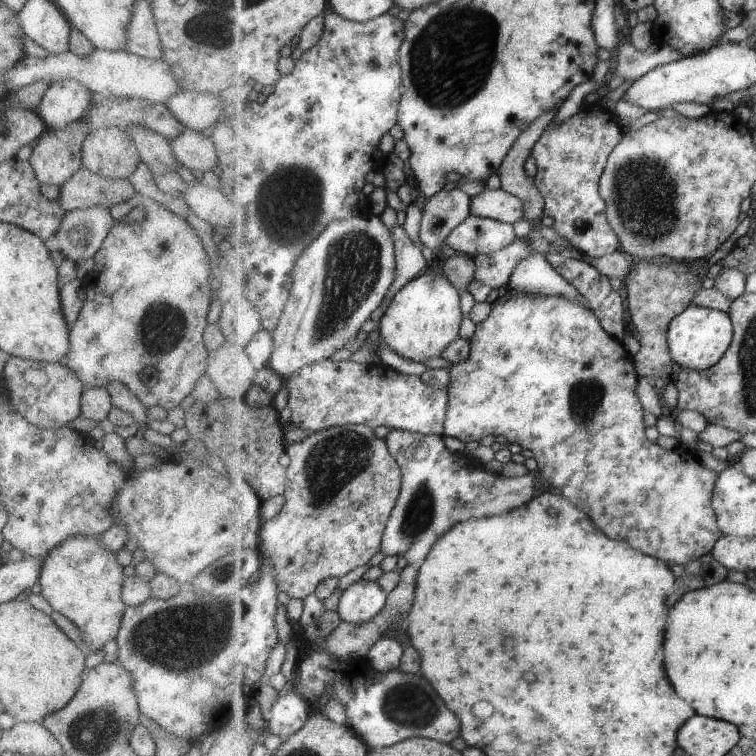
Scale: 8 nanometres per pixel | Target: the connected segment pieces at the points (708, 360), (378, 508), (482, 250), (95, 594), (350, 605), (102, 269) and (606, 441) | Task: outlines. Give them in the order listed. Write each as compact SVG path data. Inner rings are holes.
M692 304L672 320L668 337L676 369L709 370L724 358L733 342L733 319L728 312Z
M367 424L334 426L327 430L307 434L302 441L292 443L286 452L290 458L290 464L286 469L288 476L287 490L284 494L285 498L287 498L287 502L285 503L283 510L281 510L273 520L258 525L254 536L254 543L259 547L262 558L266 562L269 562L273 568L277 568L277 588L279 594L285 593L292 598L304 599L315 593L317 587L323 580L331 577L343 578L343 576L347 576L349 572L353 572L355 568L367 565L367 562L369 562L375 554L382 551L384 532L388 526L392 510L396 507L404 476L401 465L395 460L395 457L389 450L386 438L378 438L375 436L373 428Z
M469 215L447 236L444 245L475 257L507 248L515 240L515 236L517 234L513 224Z
M75 536L45 555L38 572L40 596L54 612L71 621L79 630L85 653L98 651L106 645L112 646L126 610L120 598L125 577L115 558L98 542L98 536Z
M363 576L344 590L337 611L349 624L365 624L385 608L387 599L388 593L379 580L365 580Z
M139 193L133 194L131 199L121 202L121 204L113 204L108 208L111 218L113 218L113 226L105 235L99 248L93 254L94 267L87 276L84 282L85 298L80 308L77 320L70 326L69 329L69 350L65 356L61 356L59 362L72 370L81 381L81 384L87 387L104 387L108 382L117 381L129 388L129 392L133 392L133 396L145 406L151 408L152 406L159 406L166 411L175 408L179 402L189 395L193 390L194 384L199 380L199 377L206 372L207 350L205 348L202 334L204 328L207 326L206 314L214 294L220 290L215 285L215 273L212 254L207 246L203 245L197 233L193 230L185 219L175 215L169 211L167 207L159 202L142 196ZM135 208L143 208L145 210L145 218L141 222L125 222L125 216Z
M514 291L507 302L495 301L489 316L478 324L471 342L471 354L463 362L453 363L450 366L451 386L449 386L450 403L445 423L445 435L457 437L463 442L479 442L487 435L505 436L509 444L519 444L523 449L535 454L539 462L539 474L549 480L555 488L559 488L567 500L573 500L577 508L581 508L587 516L593 518L597 528L601 528L607 536L615 540L625 540L639 552L655 556L665 562L679 562L687 564L691 560L699 559L707 552L712 553L717 542L723 538L724 533L718 523L715 508L713 508L713 492L716 491L717 479L720 473L714 472L703 466L695 454L695 450L688 450L677 446L671 450L663 449L655 441L645 436L645 408L635 392L635 386L640 376L635 366L634 357L625 350L623 341L611 336L591 307L585 304L567 300L564 296L531 295L521 291Z

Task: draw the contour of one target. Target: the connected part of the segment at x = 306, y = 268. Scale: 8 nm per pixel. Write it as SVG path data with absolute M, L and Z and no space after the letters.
M379 215L350 216L345 220L333 220L321 232L321 236L317 236L305 248L293 268L291 298L272 332L274 351L270 358L270 368L287 379L304 366L331 358L343 349L349 340L355 338L371 312L384 304L387 292L396 278L395 238Z

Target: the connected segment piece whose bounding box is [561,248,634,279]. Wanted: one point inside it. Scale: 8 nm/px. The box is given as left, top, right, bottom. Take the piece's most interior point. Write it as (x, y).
(617, 265)

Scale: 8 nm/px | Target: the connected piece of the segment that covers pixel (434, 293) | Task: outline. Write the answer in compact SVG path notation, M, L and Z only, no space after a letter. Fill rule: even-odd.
M429 268L395 295L380 318L380 334L381 340L399 356L423 362L441 356L445 348L460 336L462 324L459 289L455 288L445 273L441 276Z

